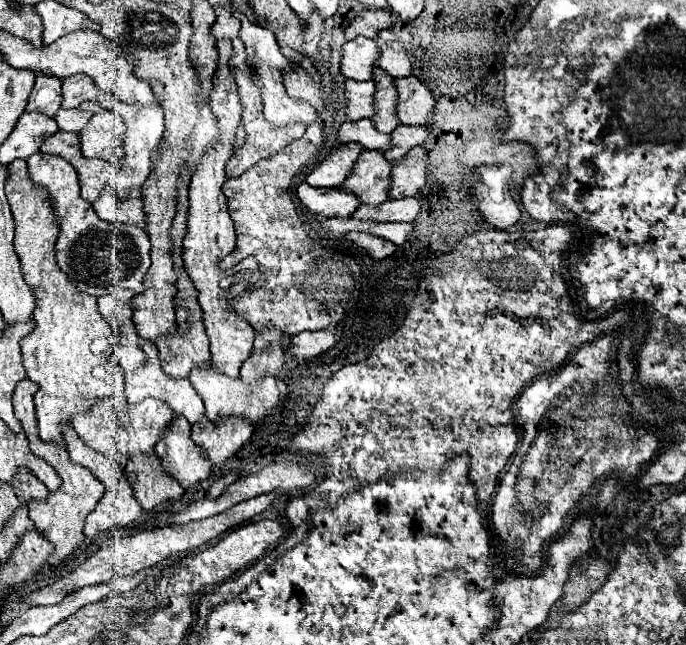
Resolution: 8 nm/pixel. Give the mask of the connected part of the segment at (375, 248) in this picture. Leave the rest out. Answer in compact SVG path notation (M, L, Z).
M348 232L346 238L350 242L354 242L356 246L360 246L362 250L366 250L370 254L370 258L374 260L382 260L390 254L394 254L396 250L396 244L388 242L388 240L382 240L378 236L372 236L372 234L362 234L362 232Z

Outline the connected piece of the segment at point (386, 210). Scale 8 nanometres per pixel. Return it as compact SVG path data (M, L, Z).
M402 198L402 200L382 202L378 206L360 204L352 216L376 222L412 222L418 216L418 212L420 212L420 202L416 198Z

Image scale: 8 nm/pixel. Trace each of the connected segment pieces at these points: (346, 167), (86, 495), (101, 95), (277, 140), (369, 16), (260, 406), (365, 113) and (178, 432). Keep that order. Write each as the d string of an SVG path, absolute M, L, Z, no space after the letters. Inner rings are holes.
M340 144L330 150L330 154L306 176L306 182L314 188L334 188L346 180L354 160L362 152L360 144Z
M22 380L18 384L18 390L14 392L12 400L14 400L14 414L22 422L24 434L28 436L28 442L30 442L30 450L36 456L44 456L48 460L48 464L52 464L54 470L58 472L58 476L62 478L62 486L58 490L48 492L44 502L42 500L30 500L28 502L30 520L54 544L54 552L48 558L48 562L52 566L58 566L58 564L62 564L62 560L66 560L80 546L80 542L84 538L84 534L82 534L84 520L96 508L96 504L100 500L100 482L98 482L98 478L90 470L86 470L84 466L80 466L80 464L70 460L66 446L58 446L56 442L48 444L48 442L40 440L38 424L36 424L36 412L34 412L34 400L32 400L34 392L36 392L36 384L32 384L30 380Z
M74 74L74 76L66 78L64 84L62 84L62 92L64 92L62 108L76 108L76 106L78 106L80 102L84 102L84 100L100 102L102 106L120 104L114 94L108 94L108 92L100 90L100 88L92 82L92 78L86 76L86 74Z
M232 40L232 48L234 48L234 56L230 58L228 66L230 66L230 70L232 70L234 78L236 78L236 84L238 84L238 96L240 96L240 102L242 102L242 126L244 126L246 138L244 138L244 144L230 156L226 176L240 176L242 172L246 172L246 168L250 168L252 164L256 164L258 160L262 160L266 156L272 156L274 152L278 152L278 148L284 148L292 140L300 138L304 134L306 126L304 124L274 126L274 124L270 124L264 118L264 114L262 114L262 98L258 96L258 88L254 88L254 82L250 80L250 68L248 68L248 62L246 62L242 40ZM236 66L244 66L244 70L236 68Z
M362 10L344 30L346 40L354 40L354 36L374 38L380 30L392 26L392 12L390 10Z
M200 364L196 366L196 370L190 372L190 378L192 386L196 388L198 396L204 400L204 406L206 406L206 416L210 420L218 420L220 416L232 416L232 414L242 414L246 418L250 418L252 422L258 422L262 420L264 416L270 414L270 410L278 404L278 386L276 386L276 380L266 374L262 378L262 382L258 386L250 386L246 382L242 382L240 378L230 378L230 376L224 376L222 372L218 372L214 368L214 364Z
M344 80L346 96L346 120L362 120L374 114L374 82Z
M176 416L168 424L168 434L156 442L156 454L162 458L166 472L178 480L186 490L208 484L212 464L204 456L204 450L190 438L190 422L184 416Z

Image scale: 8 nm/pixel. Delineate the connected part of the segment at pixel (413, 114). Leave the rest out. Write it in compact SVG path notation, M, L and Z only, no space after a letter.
M416 76L396 78L394 84L398 90L398 120L402 124L426 124L428 114L434 110L436 104L430 90Z

